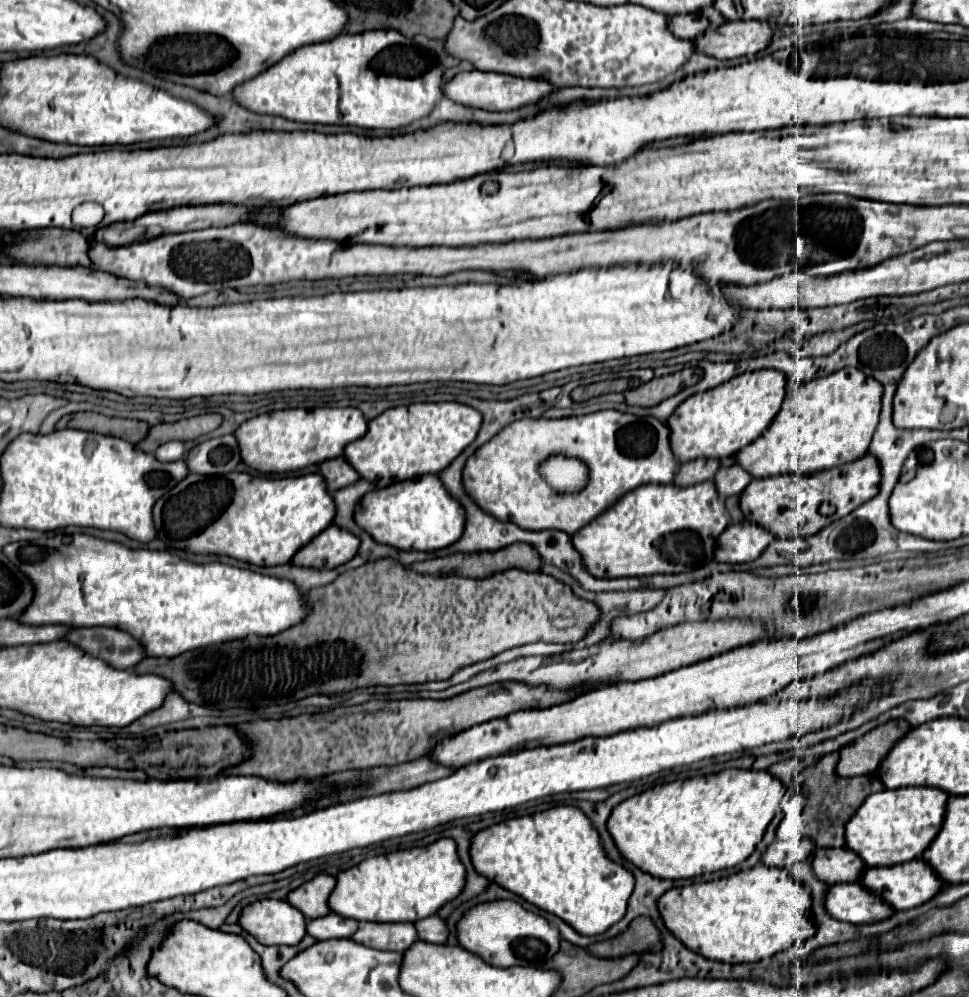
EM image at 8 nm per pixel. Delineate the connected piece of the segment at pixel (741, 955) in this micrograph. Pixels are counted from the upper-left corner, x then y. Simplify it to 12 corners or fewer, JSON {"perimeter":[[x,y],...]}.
{"perimeter":[[765,864],[671,888],[689,950],[729,964],[815,934],[807,888]]}

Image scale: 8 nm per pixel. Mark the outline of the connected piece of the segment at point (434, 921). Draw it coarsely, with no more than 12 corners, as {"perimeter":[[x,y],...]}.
{"perimeter":[[437,916],[417,920],[419,938],[431,944],[447,942],[445,922]]}

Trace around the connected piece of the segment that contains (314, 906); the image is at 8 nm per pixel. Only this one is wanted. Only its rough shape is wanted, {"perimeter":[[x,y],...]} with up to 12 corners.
{"perimeter":[[317,874],[287,894],[305,918],[329,914],[327,896],[335,886],[329,874]]}

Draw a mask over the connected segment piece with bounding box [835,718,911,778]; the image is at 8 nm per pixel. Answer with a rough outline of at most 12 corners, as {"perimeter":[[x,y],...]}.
{"perimeter":[[889,720],[839,750],[837,774],[877,770],[911,726]]}

